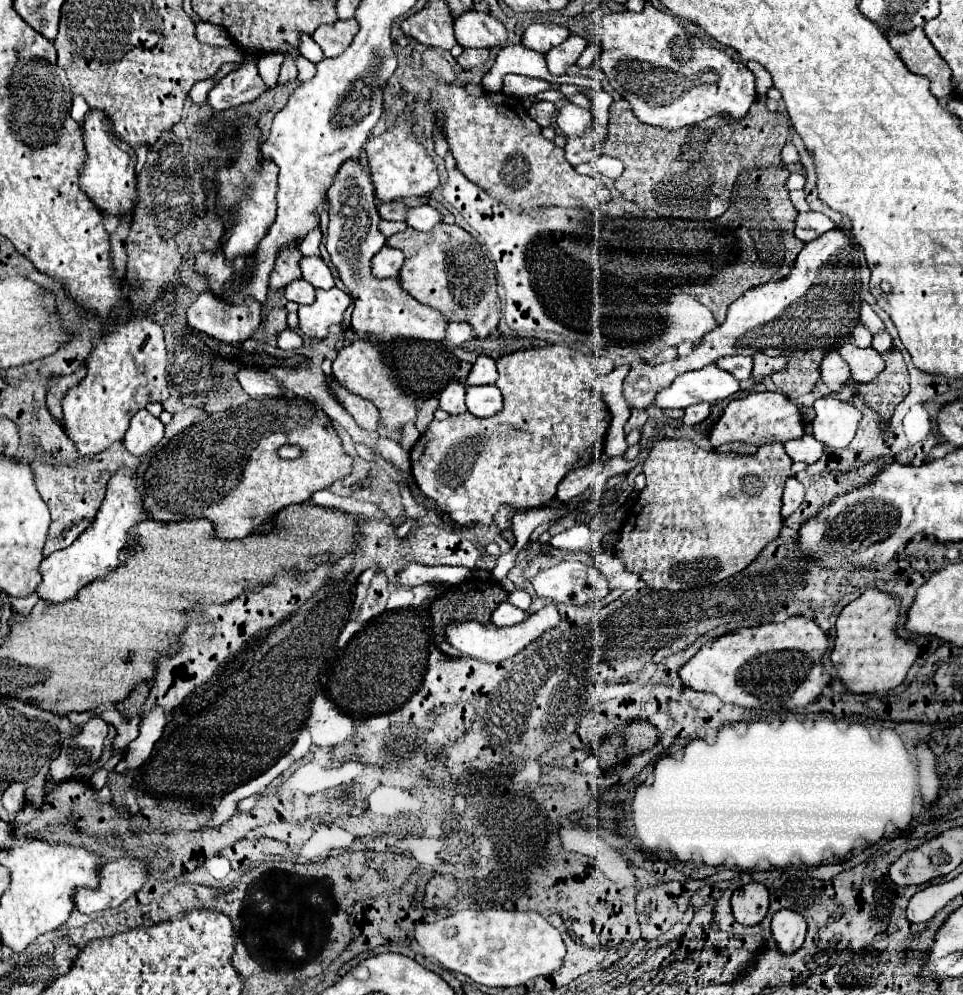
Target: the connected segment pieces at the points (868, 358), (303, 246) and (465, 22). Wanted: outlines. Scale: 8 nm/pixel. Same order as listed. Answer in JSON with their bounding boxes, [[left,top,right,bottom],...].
[[839,342,885,382],[299,228,321,256],[453,12,505,48]]

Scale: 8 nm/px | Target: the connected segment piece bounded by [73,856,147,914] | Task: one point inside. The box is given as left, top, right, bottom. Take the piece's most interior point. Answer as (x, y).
(118, 880)

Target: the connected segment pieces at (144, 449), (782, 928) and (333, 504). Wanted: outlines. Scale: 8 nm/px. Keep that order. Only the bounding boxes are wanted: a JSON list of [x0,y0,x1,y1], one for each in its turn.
[[123,410,165,456],[771,910,807,954],[311,490,339,508]]

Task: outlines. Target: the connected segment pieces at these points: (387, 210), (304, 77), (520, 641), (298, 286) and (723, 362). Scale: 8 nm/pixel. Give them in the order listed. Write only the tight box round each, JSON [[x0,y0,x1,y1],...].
[[377,202,405,220],[295,54,315,82],[447,604,559,662],[285,278,315,304],[715,356,753,380]]

